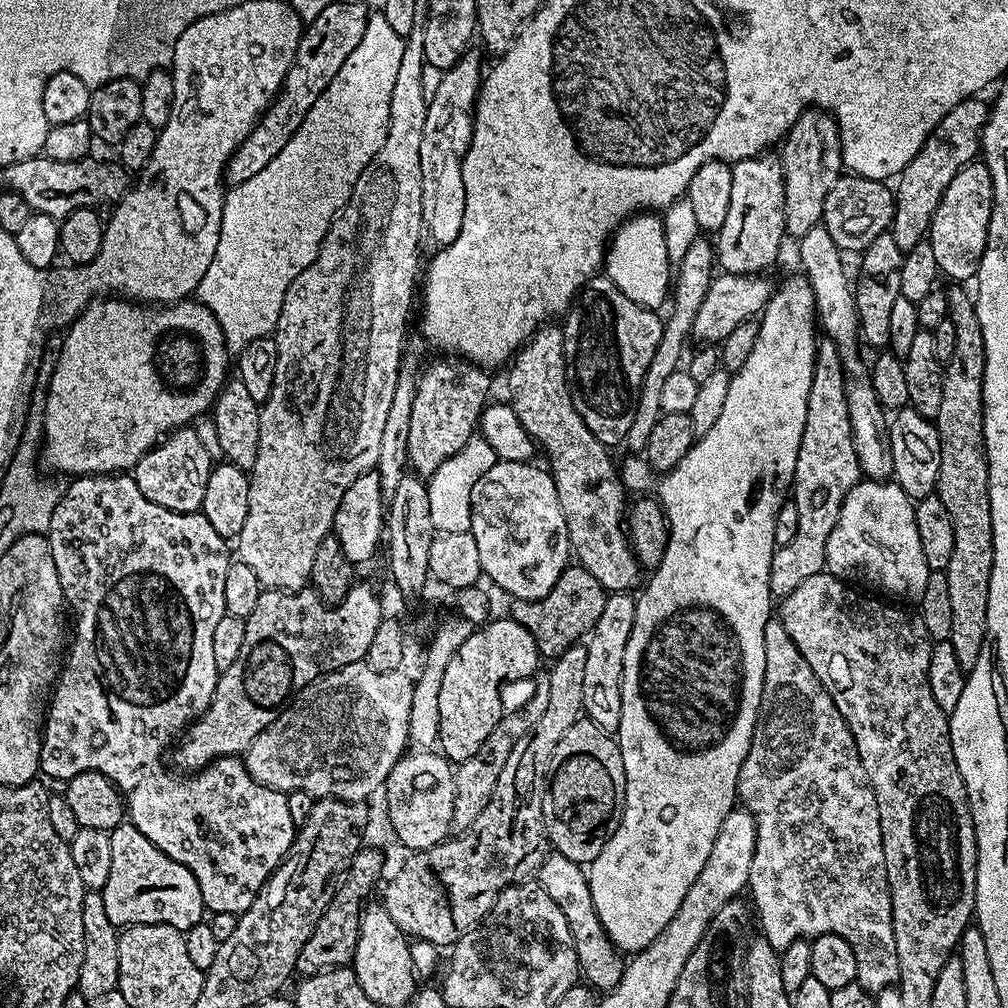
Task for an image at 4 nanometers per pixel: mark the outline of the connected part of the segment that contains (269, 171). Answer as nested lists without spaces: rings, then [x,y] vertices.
[[[369,26],[366,34],[362,34],[362,42],[358,42],[358,50],[342,62],[342,70],[334,74],[334,82],[330,82],[322,98],[318,98],[310,114],[306,114],[306,122],[302,122],[294,138],[282,146],[282,154],[278,154],[266,170],[258,170],[254,178],[227,189],[218,250],[214,262],[210,262],[210,270],[202,274],[202,282],[196,287],[194,296],[212,311],[214,318],[218,318],[224,343],[233,353],[239,354],[247,344],[254,342],[254,338],[275,333],[290,282],[314,262],[328,227],[352,197],[352,188],[362,170],[374,154],[382,150],[390,122],[390,93],[394,91],[394,78],[402,63],[404,42],[405,37],[394,34],[394,30]]]

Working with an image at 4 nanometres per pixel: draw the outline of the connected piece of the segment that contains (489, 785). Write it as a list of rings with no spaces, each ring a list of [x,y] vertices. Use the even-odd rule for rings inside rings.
[[[546,674],[535,677],[536,689],[532,697],[524,704],[521,712],[509,711],[500,717],[498,726],[490,730],[490,738],[478,746],[478,754],[466,762],[455,765],[454,771],[454,814],[452,815],[452,827],[457,833],[465,832],[478,819],[478,814],[486,810],[486,802],[494,794],[494,786],[498,786],[498,774],[502,774],[502,766],[506,766],[506,758],[510,758],[510,750],[514,750],[516,743],[532,729],[532,724],[538,722],[538,718],[546,710],[550,699],[550,678]]]

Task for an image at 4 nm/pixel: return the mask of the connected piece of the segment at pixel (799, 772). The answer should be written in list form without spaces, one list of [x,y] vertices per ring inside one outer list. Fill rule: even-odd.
[[[779,618],[766,622],[764,641],[766,678],[760,713],[736,787],[739,803],[756,817],[754,862],[750,862],[747,891],[752,892],[751,903],[764,931],[761,933],[770,946],[781,950],[795,940],[815,938],[827,932],[838,934],[854,950],[858,962],[856,983],[875,994],[893,987],[900,979],[878,802],[858,758],[858,746],[842,714],[838,714],[838,706],[834,706],[830,694],[826,694],[822,682],[818,682]]]

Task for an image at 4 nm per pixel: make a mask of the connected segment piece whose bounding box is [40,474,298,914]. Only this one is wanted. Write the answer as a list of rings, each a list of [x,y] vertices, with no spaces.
[[[131,475],[77,476],[71,482],[73,484],[69,488],[63,489],[58,506],[54,510],[54,518],[50,518],[46,539],[50,546],[50,554],[54,558],[54,566],[58,570],[58,582],[62,582],[64,603],[70,612],[72,608],[73,614],[76,615],[76,629],[70,632],[70,647],[67,649],[66,659],[63,661],[46,709],[44,730],[40,737],[40,772],[48,775],[52,780],[60,780],[59,782],[66,782],[83,772],[101,772],[106,779],[115,784],[120,792],[126,805],[127,819],[134,827],[143,836],[150,838],[150,842],[154,842],[154,846],[158,846],[162,854],[174,858],[174,862],[186,866],[186,870],[194,874],[198,882],[198,890],[202,890],[202,902],[209,913],[245,912],[254,902],[256,895],[260,893],[262,885],[283,864],[284,857],[292,849],[292,842],[296,839],[298,825],[294,822],[294,818],[290,818],[287,795],[254,782],[254,778],[240,756],[221,756],[220,759],[213,760],[195,774],[173,774],[166,764],[164,769],[164,764],[160,761],[164,747],[166,752],[177,733],[187,728],[193,720],[204,715],[216,689],[218,673],[214,666],[214,629],[226,615],[224,592],[226,570],[230,563],[228,548],[224,545],[227,544],[225,537],[220,536],[218,530],[214,530],[214,526],[210,526],[203,511],[175,512],[166,510],[166,506],[158,506],[158,502],[150,502],[150,498],[146,498],[146,494],[138,490],[136,481]]]

